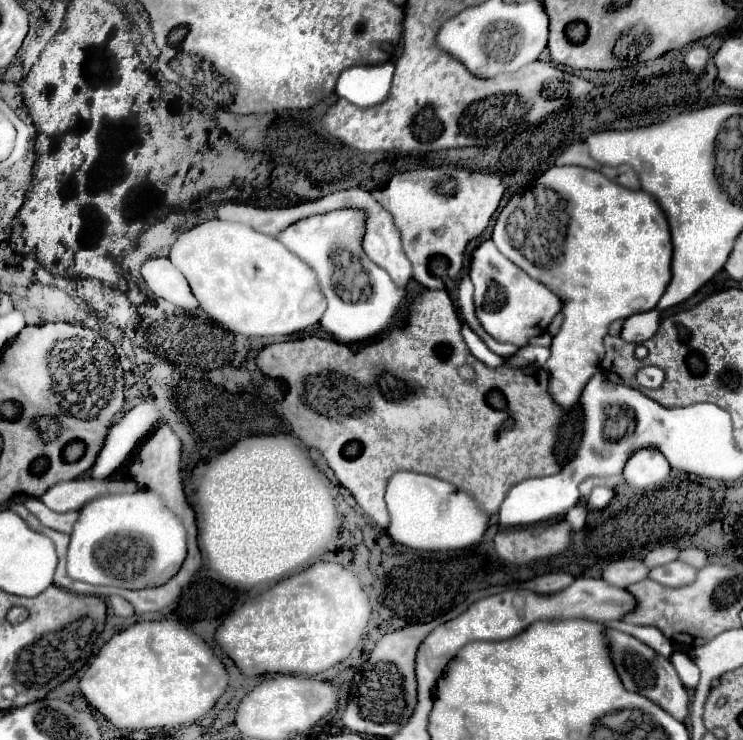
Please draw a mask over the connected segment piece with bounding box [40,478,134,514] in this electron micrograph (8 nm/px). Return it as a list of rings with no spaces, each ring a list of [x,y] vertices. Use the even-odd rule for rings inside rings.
[[[76,478],[68,482],[60,482],[52,486],[40,500],[54,512],[74,512],[84,506],[84,502],[96,498],[96,494],[108,494],[108,492],[132,492],[134,482],[126,480],[112,480],[112,482],[100,482],[94,478]]]

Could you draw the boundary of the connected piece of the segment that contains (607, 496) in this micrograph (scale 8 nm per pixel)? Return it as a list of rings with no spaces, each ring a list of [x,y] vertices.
[[[598,486],[592,490],[590,498],[588,498],[588,506],[590,508],[596,508],[596,510],[602,510],[610,504],[610,500],[616,496],[616,492],[612,488],[606,488],[606,486]]]

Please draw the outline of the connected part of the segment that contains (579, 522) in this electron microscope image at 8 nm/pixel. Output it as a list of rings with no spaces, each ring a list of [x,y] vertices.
[[[576,506],[572,512],[568,512],[566,520],[572,524],[572,530],[574,530],[574,532],[584,528],[584,524],[586,524],[586,514],[588,514],[588,512],[586,512],[584,506]]]

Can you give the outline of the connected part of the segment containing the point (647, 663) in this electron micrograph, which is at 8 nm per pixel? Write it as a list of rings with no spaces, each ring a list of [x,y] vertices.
[[[608,630],[608,640],[610,640],[610,648],[612,648],[614,666],[620,674],[626,690],[644,694],[646,698],[656,702],[662,710],[672,714],[676,720],[684,722],[690,714],[690,696],[688,696],[688,690],[684,688],[684,684],[680,682],[672,662],[664,656],[658,656],[650,646],[632,638],[630,634],[624,634],[618,630]]]

